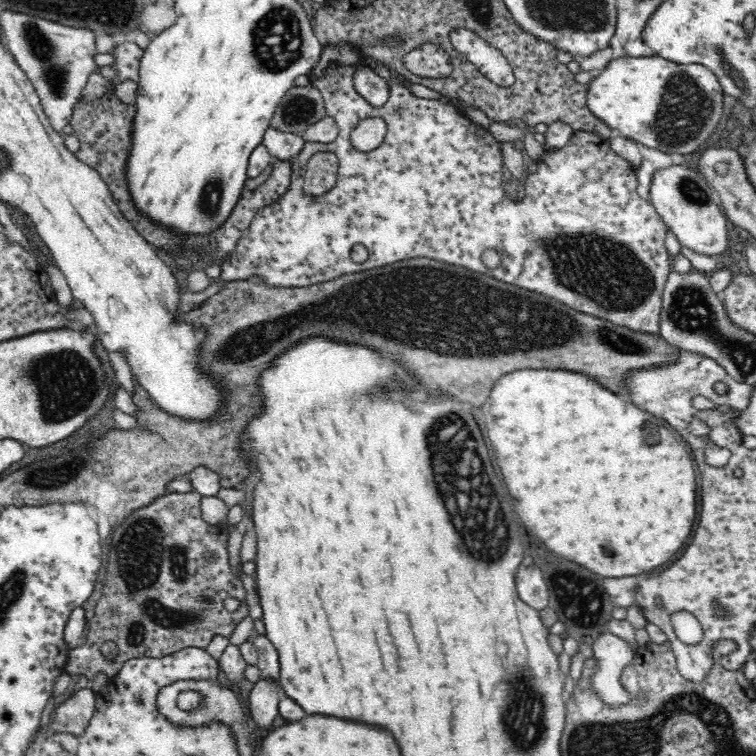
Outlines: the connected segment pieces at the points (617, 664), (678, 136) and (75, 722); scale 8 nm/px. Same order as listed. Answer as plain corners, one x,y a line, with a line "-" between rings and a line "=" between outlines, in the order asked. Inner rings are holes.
610,633
610,642
606,644
606,650
602,650
600,658
595,656
596,642
592,644
593,658
598,659
597,670
592,676
592,685
594,685
594,691
606,703
612,703
612,705
624,702
625,689
619,683
619,676
626,664
633,660
633,652
628,652
628,648
624,654
620,652
620,640
623,639
=
658,56
619,57
610,60
599,73
594,73
587,86
586,104
596,118
616,134
646,149
654,148
673,157
694,152
714,132
714,126
722,116
725,93
718,77
702,64
678,64
=
88,686
76,691
63,703
55,706
47,724
48,729
81,737
93,717
95,700
96,693

